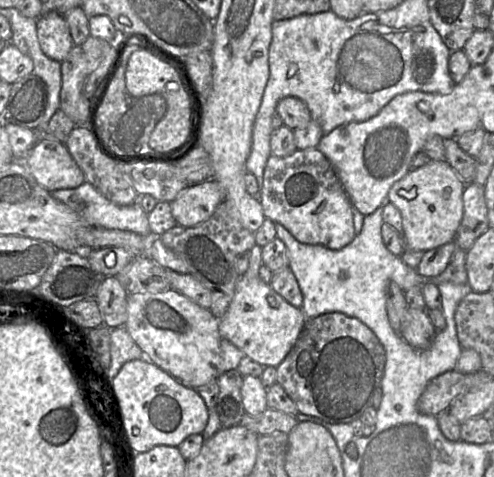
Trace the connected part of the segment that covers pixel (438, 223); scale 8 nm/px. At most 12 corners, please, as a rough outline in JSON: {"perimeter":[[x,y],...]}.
{"perimeter":[[446,161],[390,188],[406,249],[455,241],[466,184]]}

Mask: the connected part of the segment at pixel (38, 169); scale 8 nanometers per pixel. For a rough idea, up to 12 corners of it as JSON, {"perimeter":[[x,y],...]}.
{"perimeter":[[43,136],[23,162],[49,192],[82,185],[60,141]]}

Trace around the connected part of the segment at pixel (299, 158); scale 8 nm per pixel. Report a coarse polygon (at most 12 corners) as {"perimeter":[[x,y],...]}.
{"perimeter":[[317,148],[271,155],[260,203],[303,244],[340,250],[353,206]]}

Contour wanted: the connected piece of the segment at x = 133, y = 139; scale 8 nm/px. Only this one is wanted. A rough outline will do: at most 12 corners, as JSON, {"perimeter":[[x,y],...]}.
{"perimeter":[[118,71],[98,109],[104,145],[118,154],[155,152],[161,94],[133,97]]}

